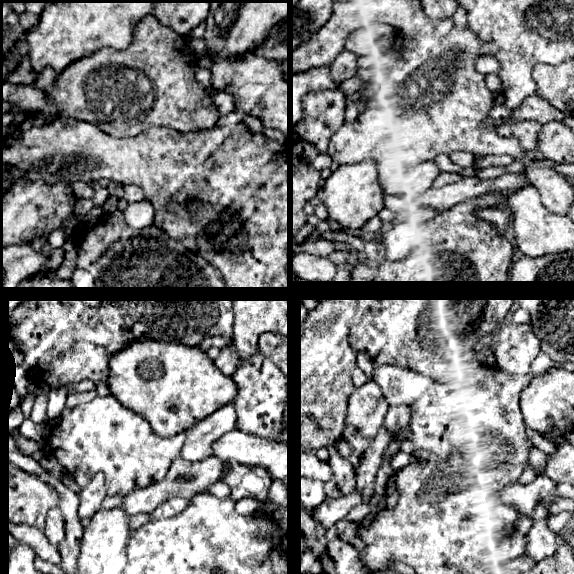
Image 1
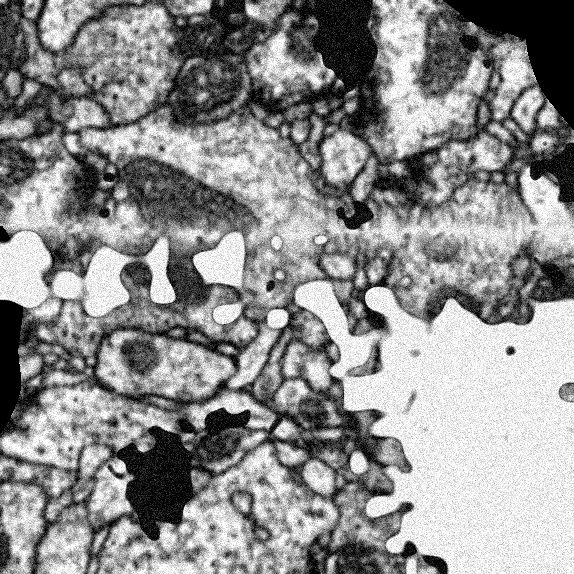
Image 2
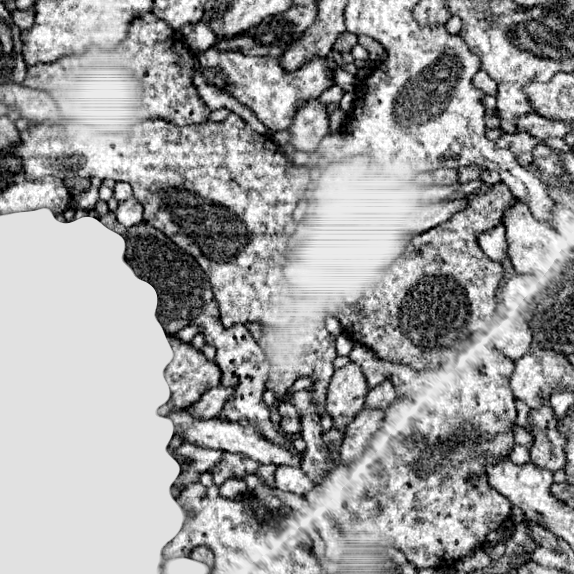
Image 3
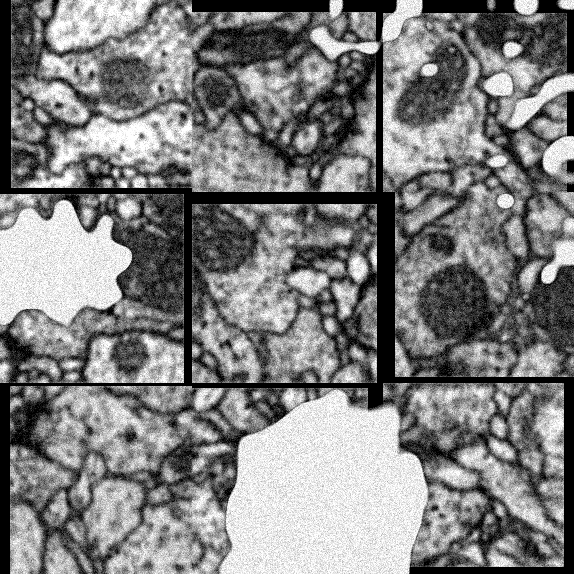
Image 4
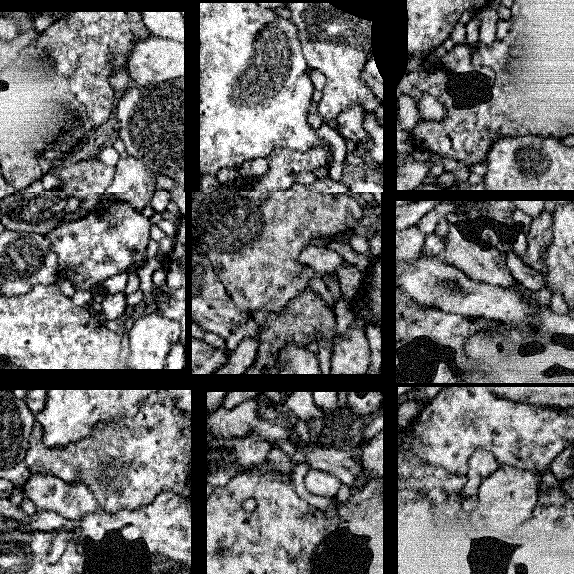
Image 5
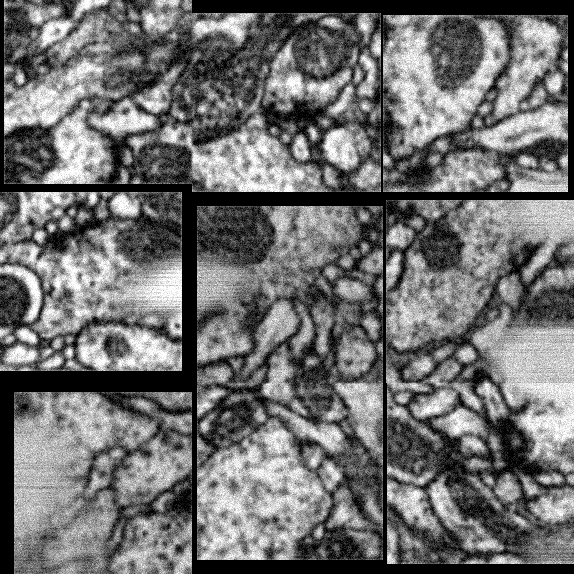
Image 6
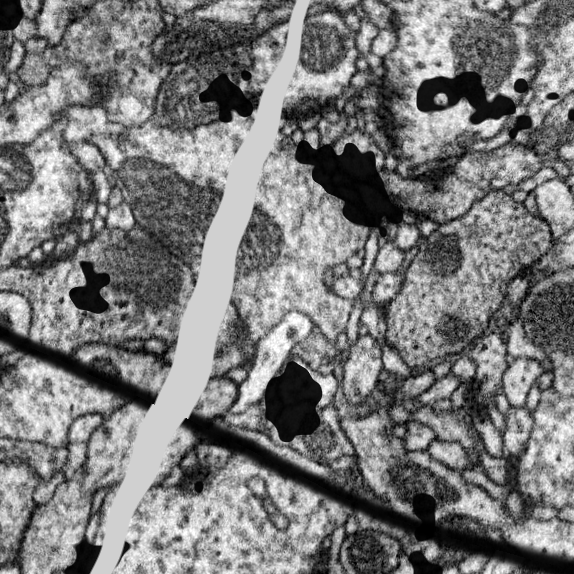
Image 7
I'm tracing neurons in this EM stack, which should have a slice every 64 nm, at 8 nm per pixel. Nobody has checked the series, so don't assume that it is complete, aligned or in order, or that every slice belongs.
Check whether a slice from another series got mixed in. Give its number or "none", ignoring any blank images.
none

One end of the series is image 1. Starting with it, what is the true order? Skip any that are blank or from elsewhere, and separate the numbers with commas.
1, 3, 4, 5, 2, 7, 6

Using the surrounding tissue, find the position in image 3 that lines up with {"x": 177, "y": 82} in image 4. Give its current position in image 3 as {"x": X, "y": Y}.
{"x": 160, "y": 92}

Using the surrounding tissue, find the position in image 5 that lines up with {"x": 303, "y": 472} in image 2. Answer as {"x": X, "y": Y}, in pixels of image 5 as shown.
{"x": 310, "y": 480}

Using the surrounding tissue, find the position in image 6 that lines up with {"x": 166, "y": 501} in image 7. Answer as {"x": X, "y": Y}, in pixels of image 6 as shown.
{"x": 160, "y": 524}

